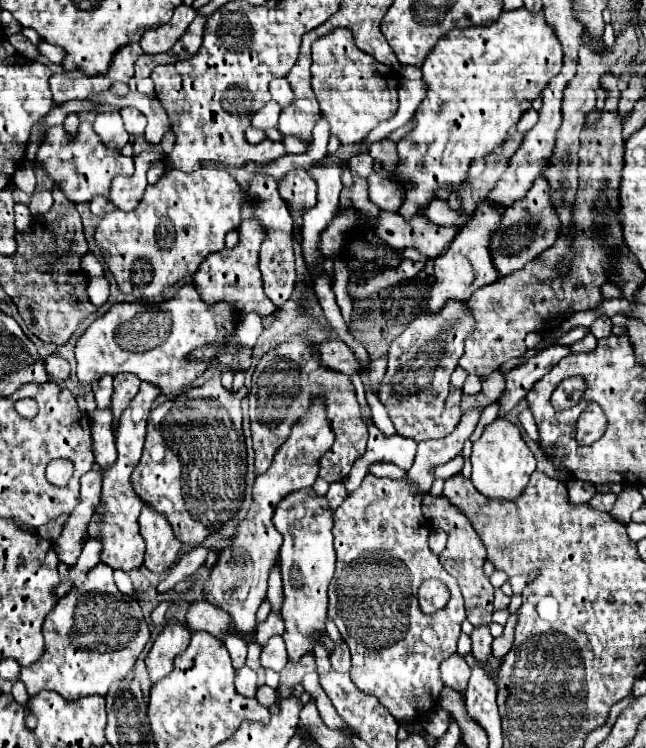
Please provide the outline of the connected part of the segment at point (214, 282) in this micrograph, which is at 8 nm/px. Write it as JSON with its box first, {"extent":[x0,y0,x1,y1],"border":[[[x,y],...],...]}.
{"extent":[193,218,275,316],"border":[[[257,218],[243,220],[239,226],[239,244],[235,248],[225,248],[221,252],[215,252],[207,256],[193,280],[193,286],[201,294],[205,304],[217,304],[217,302],[227,302],[235,314],[245,316],[249,312],[253,314],[271,314],[275,310],[275,304],[265,296],[263,284],[261,284],[261,272],[257,268],[259,260],[259,246],[261,240],[265,238],[265,228],[259,224]]]}

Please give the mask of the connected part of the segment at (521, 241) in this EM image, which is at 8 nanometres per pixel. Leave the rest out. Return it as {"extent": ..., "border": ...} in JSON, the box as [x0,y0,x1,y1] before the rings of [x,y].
{"extent":[493,176,559,276],"border":[[[539,176],[521,200],[513,202],[511,208],[507,206],[501,228],[497,230],[497,236],[493,236],[493,264],[497,264],[497,272],[503,276],[521,270],[527,262],[535,260],[541,252],[553,246],[559,228],[559,214],[551,208],[551,184],[545,176]]]}

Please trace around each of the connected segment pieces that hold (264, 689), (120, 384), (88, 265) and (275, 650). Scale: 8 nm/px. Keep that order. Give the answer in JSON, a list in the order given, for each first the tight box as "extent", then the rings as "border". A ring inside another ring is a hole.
[{"extent":[257,686,277,706],"border":[[[259,686],[259,690],[257,690],[257,700],[259,700],[261,704],[265,704],[265,706],[271,706],[271,704],[277,700],[275,690],[269,688],[269,686]]]},{"extent":[111,376,139,432],"border":[[[117,376],[115,378],[115,392],[111,400],[111,410],[113,410],[113,432],[117,432],[119,416],[123,410],[129,406],[133,396],[139,392],[139,380],[137,376]]]},{"extent":[81,252,103,276],"border":[[[87,252],[83,258],[81,258],[81,270],[89,276],[103,276],[103,266],[97,262],[97,258]]]},{"extent":[261,636,287,672],"border":[[[281,636],[271,638],[261,650],[261,666],[279,672],[287,664],[287,650]]]}]

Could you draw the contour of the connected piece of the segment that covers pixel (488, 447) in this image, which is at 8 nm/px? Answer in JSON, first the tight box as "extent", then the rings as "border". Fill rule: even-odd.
{"extent":[471,418,535,500],"border":[[[497,418],[493,420],[481,434],[477,442],[473,442],[473,452],[471,452],[471,464],[473,464],[473,474],[471,482],[473,486],[485,494],[487,498],[493,500],[517,500],[517,496],[523,494],[529,476],[535,472],[535,458],[525,440],[521,438],[519,428],[509,422],[507,418]]]}

